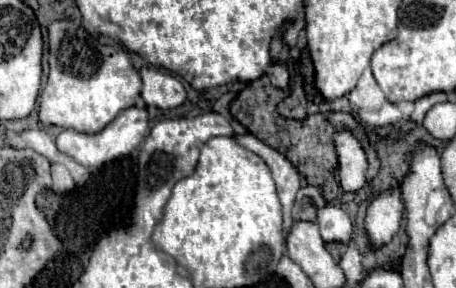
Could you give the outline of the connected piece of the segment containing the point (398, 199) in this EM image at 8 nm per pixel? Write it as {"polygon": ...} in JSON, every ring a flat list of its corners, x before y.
{"polygon":[[390,187,382,191,366,209,364,231,370,243,370,249,380,249,392,241,400,229,402,215,406,211,402,187]]}

